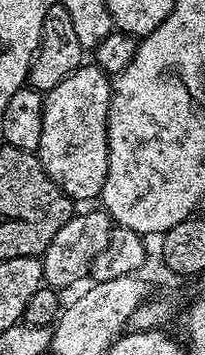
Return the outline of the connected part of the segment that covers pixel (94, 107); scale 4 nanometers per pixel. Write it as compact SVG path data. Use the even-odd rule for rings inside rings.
M96 63L82 64L63 83L59 83L49 93L44 94L43 100L43 135L39 135L37 156L51 180L73 198L74 202L89 201L100 198L101 188L107 179L107 115L109 114L109 91L111 88L110 74L103 72Z

